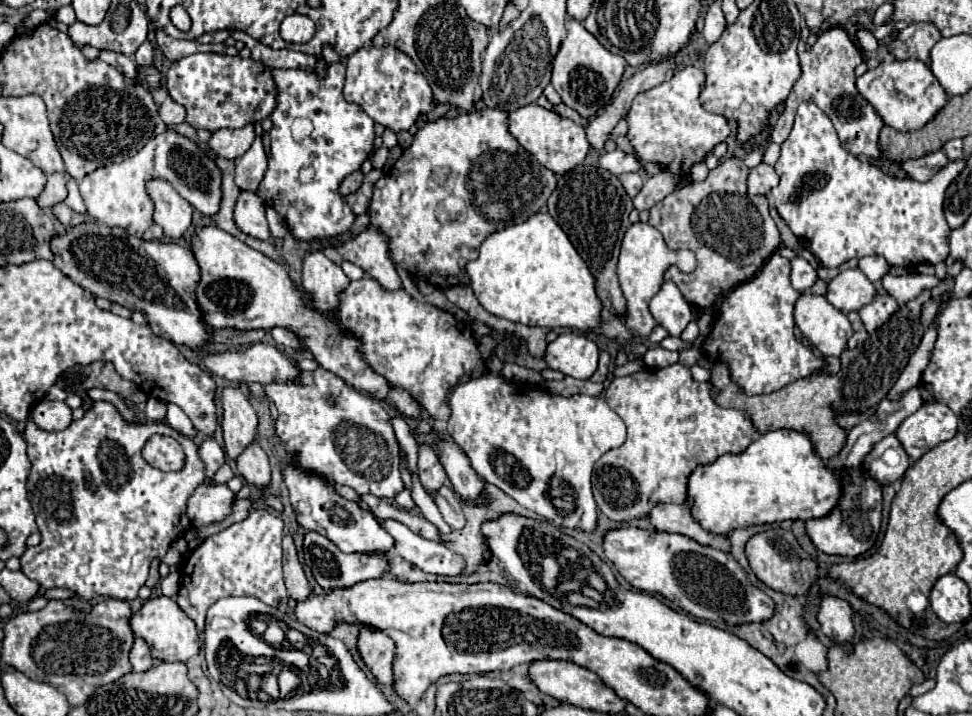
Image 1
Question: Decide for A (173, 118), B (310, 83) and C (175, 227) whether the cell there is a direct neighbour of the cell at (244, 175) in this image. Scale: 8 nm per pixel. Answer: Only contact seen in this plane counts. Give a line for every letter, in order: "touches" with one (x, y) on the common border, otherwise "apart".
A: apart
B: touches (263, 175)
C: apart

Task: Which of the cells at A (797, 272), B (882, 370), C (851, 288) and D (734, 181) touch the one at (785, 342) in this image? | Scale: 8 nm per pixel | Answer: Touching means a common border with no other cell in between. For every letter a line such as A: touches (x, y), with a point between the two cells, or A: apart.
A: touches (790, 280)
B: touches (762, 392)
C: apart
D: touches (747, 280)

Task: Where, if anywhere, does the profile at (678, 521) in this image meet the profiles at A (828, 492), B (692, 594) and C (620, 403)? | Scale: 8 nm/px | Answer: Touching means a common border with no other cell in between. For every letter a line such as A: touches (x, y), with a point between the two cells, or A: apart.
A: touches (701, 524)
B: touches (693, 540)
C: touches (664, 502)

